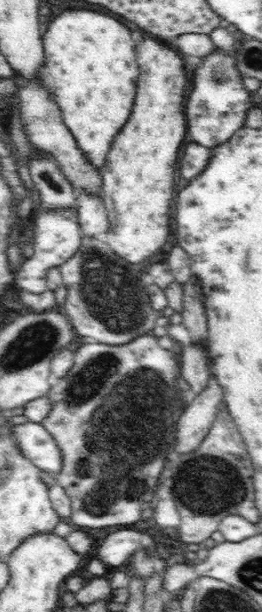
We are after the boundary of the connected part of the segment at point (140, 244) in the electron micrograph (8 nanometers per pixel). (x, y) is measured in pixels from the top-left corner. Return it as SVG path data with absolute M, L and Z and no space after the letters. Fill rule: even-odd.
M144 38L136 52L140 76L132 114L115 134L105 163L99 168L109 218L109 230L102 237L114 255L134 265L160 252L168 240L174 174L180 146L188 138L184 118L188 76L182 72L184 60L152 38Z

